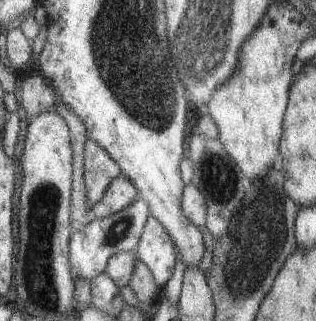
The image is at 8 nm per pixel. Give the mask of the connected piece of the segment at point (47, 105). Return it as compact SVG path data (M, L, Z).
M30 75L20 85L20 103L31 119L55 110L55 90L43 75Z

